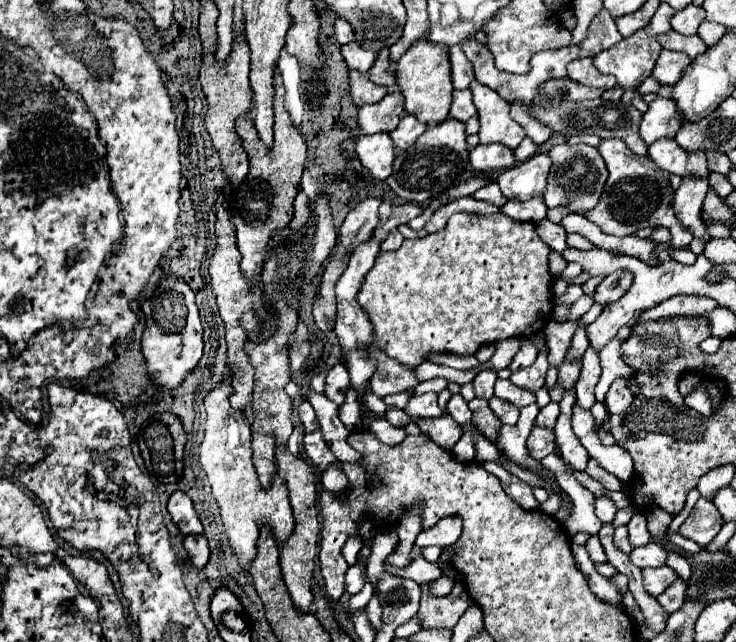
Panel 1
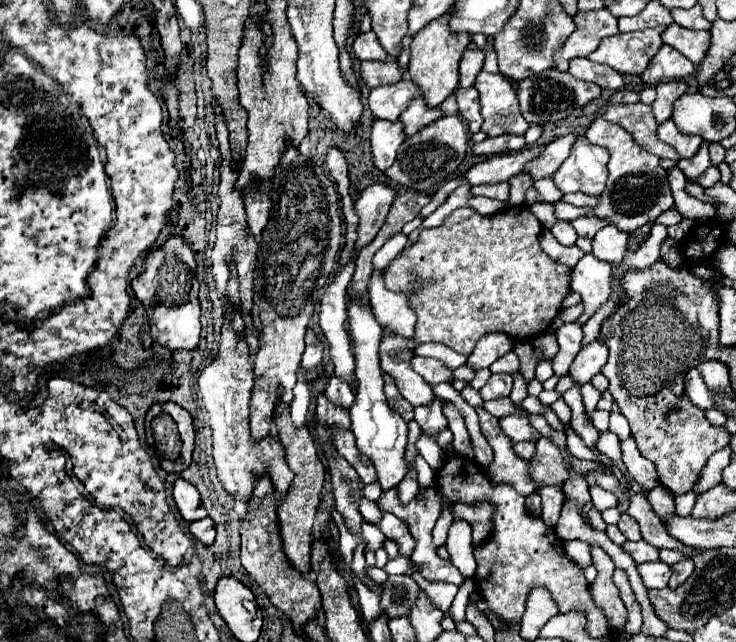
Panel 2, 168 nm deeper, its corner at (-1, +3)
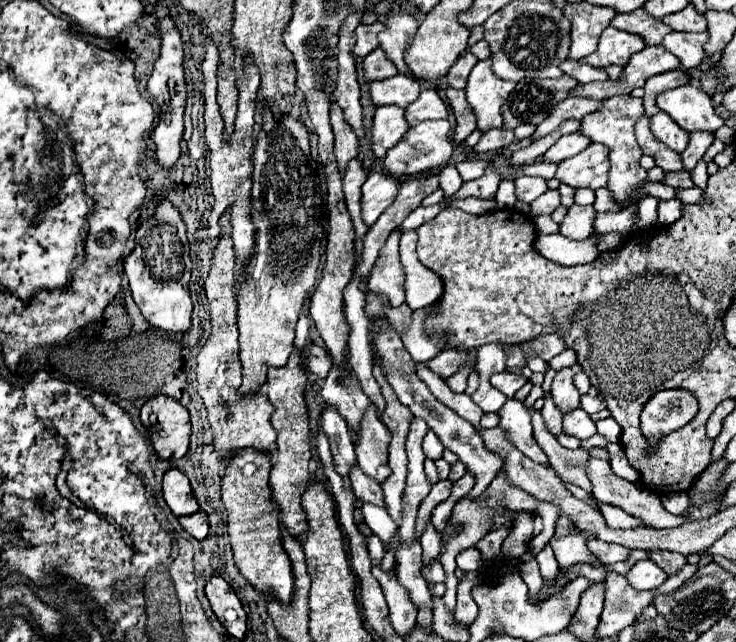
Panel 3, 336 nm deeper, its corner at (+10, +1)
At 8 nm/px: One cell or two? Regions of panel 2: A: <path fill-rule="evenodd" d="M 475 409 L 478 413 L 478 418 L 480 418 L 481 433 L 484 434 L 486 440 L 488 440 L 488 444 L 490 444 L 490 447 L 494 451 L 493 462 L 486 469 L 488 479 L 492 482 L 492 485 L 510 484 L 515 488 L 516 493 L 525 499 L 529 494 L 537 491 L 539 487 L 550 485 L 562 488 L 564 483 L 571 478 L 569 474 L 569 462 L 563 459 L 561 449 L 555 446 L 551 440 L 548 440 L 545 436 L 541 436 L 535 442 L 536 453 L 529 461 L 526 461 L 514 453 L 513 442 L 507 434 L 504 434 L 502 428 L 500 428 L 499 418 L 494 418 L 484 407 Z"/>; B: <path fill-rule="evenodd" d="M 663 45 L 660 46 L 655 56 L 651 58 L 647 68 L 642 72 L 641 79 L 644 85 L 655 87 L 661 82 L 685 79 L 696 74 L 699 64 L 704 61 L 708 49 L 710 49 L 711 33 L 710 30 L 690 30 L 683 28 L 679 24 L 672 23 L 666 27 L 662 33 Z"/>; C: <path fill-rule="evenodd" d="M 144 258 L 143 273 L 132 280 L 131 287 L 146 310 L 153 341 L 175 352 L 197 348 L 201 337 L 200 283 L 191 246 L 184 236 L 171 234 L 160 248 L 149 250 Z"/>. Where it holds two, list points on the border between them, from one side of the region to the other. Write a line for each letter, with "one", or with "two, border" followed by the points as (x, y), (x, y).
A: two, border (529, 461), (529, 477), (539, 486)
B: two, border (663, 44), (671, 45), (680, 51), (697, 68)
C: one

